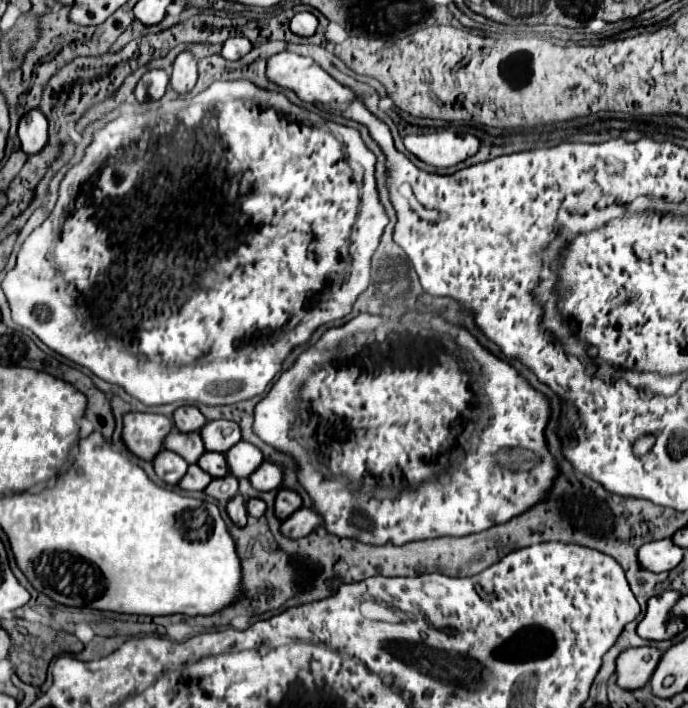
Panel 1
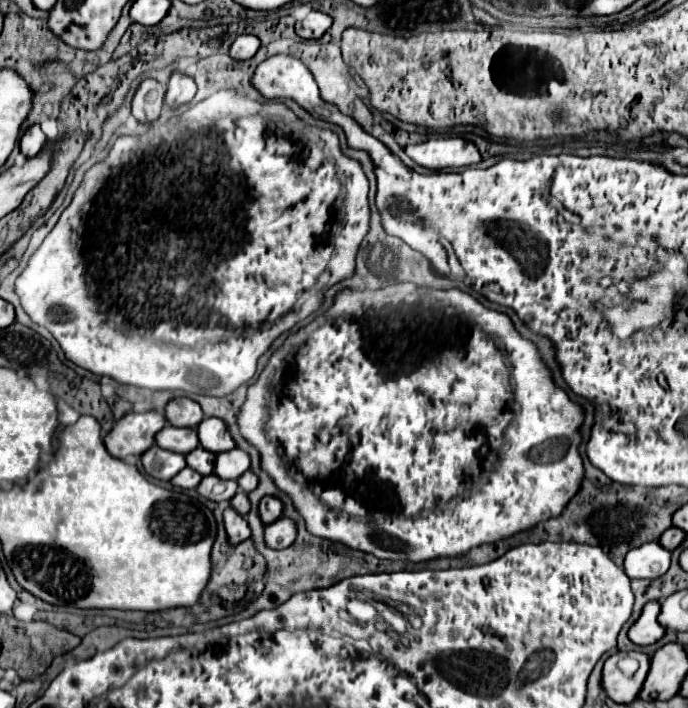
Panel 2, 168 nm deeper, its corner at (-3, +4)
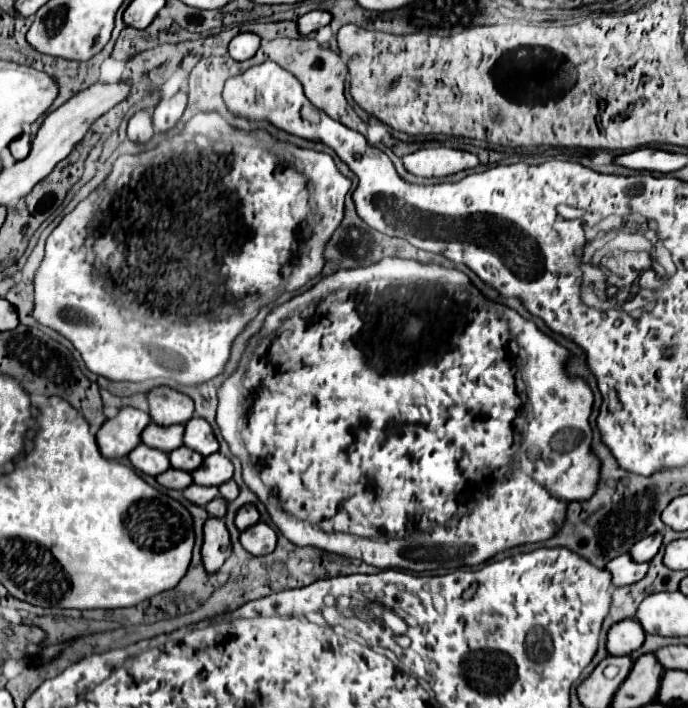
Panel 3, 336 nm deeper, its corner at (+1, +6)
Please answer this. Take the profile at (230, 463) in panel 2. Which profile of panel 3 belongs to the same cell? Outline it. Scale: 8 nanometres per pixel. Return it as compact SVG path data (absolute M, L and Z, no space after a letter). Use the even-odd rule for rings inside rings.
M213 453L205 457L205 461L201 463L201 469L195 469L191 477L197 485L217 485L219 487L221 483L233 477L233 463L225 455Z

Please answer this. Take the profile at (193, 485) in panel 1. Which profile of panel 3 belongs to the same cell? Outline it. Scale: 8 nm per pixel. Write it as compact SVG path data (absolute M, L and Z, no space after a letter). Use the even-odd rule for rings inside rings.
M167 469L165 473L157 475L155 479L157 479L157 483L163 485L163 487L167 487L167 489L179 489L179 491L187 489L187 487L193 483L191 475L189 475L189 473L181 473L179 469Z

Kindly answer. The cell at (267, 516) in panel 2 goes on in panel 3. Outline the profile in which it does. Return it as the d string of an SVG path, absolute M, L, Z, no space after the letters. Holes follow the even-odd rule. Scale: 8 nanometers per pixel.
M243 505L235 515L235 527L239 531L245 531L247 527L255 525L257 521L259 521L259 511L255 509L255 505Z

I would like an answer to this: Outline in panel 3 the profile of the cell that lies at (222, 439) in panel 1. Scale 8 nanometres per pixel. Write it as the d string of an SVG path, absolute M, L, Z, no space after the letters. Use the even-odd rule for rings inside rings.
M193 417L185 423L183 445L201 453L203 457L217 453L217 449L219 449L219 443L211 431L211 425L207 421L201 421L201 417Z

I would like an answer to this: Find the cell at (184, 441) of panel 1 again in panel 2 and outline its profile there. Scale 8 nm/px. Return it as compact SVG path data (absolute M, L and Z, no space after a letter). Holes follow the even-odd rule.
M165 425L163 431L157 433L155 443L159 447L165 447L169 451L177 451L187 455L189 451L193 451L199 445L199 437L197 437L197 429L179 429L173 425Z

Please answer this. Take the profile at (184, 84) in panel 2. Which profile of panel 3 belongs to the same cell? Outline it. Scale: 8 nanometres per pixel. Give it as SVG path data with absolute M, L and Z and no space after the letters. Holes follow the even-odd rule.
M179 91L177 95L173 95L169 99L161 99L153 111L155 129L161 133L173 129L185 111L185 105L187 105L187 93L185 91Z

